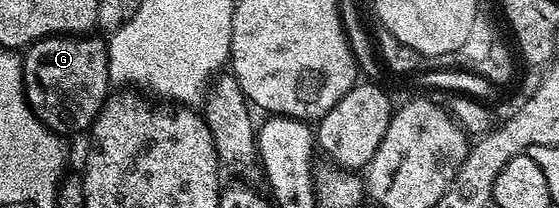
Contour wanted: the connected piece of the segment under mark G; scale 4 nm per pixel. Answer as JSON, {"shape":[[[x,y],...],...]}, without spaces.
{"shape":[[[82,33],[48,35],[30,44],[21,56],[26,100],[35,115],[62,137],[73,131],[82,131],[85,127],[86,130],[93,128],[94,118],[106,104],[112,87],[107,40],[90,38],[94,37]]]}

